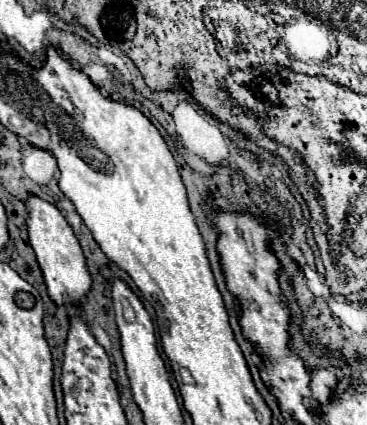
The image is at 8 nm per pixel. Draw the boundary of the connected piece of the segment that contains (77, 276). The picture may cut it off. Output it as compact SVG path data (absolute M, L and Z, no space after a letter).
M28 194L26 206L28 206L26 226L28 226L28 234L30 234L30 246L36 252L50 298L56 304L78 302L90 290L92 280L90 280L82 248L78 244L78 238L76 238L72 226L68 224L68 220L62 216L62 212L54 204L50 204L34 194Z

